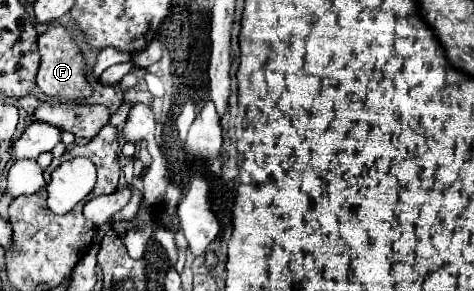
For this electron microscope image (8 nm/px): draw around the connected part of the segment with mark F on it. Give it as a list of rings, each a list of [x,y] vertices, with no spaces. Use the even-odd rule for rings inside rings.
[[[51,24],[49,30],[39,36],[39,54],[41,54],[41,68],[37,74],[37,86],[49,98],[75,100],[75,98],[85,98],[91,94],[91,88],[85,80],[85,60],[79,54],[79,48],[73,42],[71,34],[65,30],[65,26]]]

